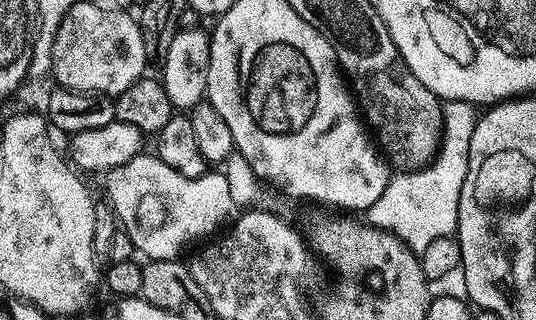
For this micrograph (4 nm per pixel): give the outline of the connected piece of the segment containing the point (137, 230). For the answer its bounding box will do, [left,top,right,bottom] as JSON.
[103,154,239,260]

